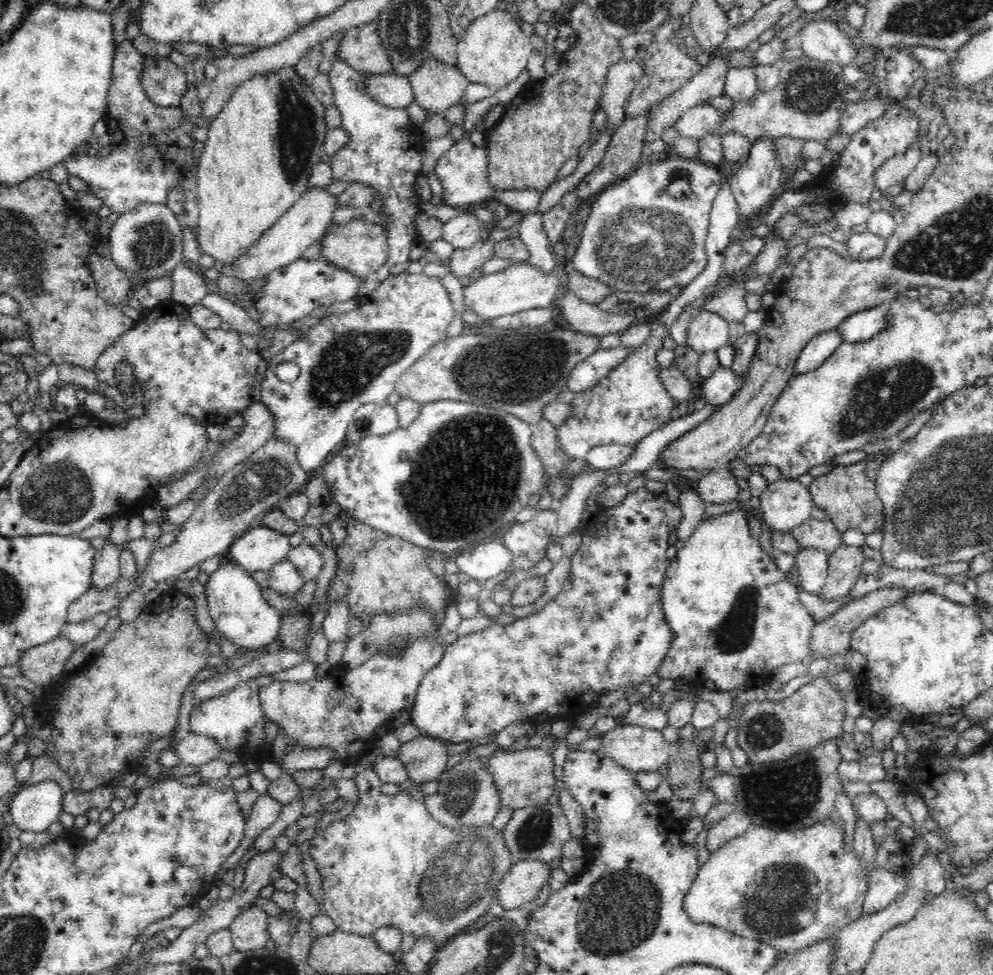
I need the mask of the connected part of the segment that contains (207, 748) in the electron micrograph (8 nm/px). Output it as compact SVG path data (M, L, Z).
M193 733L186 736L174 748L179 758L179 764L198 767L218 758L217 754L220 750L222 748L212 738Z

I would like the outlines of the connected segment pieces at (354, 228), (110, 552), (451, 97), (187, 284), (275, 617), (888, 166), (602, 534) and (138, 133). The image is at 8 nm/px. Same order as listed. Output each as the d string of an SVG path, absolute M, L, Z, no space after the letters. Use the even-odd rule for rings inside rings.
M352 218L346 224L331 224L327 233L320 241L322 259L328 260L354 273L360 282L370 274L375 274L379 266L386 263L389 256L388 233L382 224L369 222L366 219Z
M106 539L104 546L95 552L92 565L92 588L98 591L108 591L114 587L120 578L119 560L122 548Z
M426 58L420 68L408 76L415 101L428 113L444 114L456 104L461 104L469 80L458 68L444 66L436 58Z
M184 260L176 265L169 277L173 282L172 300L191 307L198 304L208 294L208 286L202 275L192 269Z
M228 560L211 573L206 587L208 608L216 624L216 630L223 637L236 644L242 652L263 649L278 640L281 630L281 614L269 605L263 597L263 590L244 568Z
M914 142L902 156L893 157L878 168L875 188L884 192L889 187L900 184L915 170L916 165L922 158L921 142Z
M645 487L638 490L630 490L624 500L616 500L618 506L599 509L599 511L581 529L582 542L579 549L571 556L571 573L565 581L564 587L555 598L550 601L538 613L529 615L524 619L518 619L513 624L501 626L496 622L492 627L485 630L478 630L473 634L459 637L456 642L448 645L440 663L428 672L421 680L415 699L410 708L410 720L412 724L422 731L422 735L433 737L438 741L452 744L468 743L479 738L489 737L500 733L504 728L517 722L545 716L548 722L568 721L569 723L580 716L585 708L590 707L596 698L607 694L610 690L624 688L631 691L632 686L647 680L647 677L656 674L658 668L662 668L664 658L668 656L668 650L672 646L674 633L668 625L668 621L662 612L662 584L666 576L666 569L669 561L666 557L666 550L669 534L678 528L682 511L679 503L668 501L664 491L652 492Z
M128 40L115 47L112 64L112 82L108 90L107 114L105 115L107 134L110 136L112 151L108 156L99 155L66 157L64 167L69 175L83 180L90 192L102 200L111 212L120 215L140 204L165 204L170 192L180 187L183 209L176 213L180 228L195 228L199 219L197 203L197 166L194 163L193 131L196 126L186 120L181 107L161 108L153 104L146 95L140 76L144 70L145 56Z

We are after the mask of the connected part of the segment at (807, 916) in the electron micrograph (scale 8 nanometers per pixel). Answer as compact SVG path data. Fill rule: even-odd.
M836 810L830 812L826 820L804 829L776 830L752 825L711 853L685 896L684 910L694 924L711 924L738 936L765 942L781 954L810 948L862 916L868 890L866 869L853 849L850 853L844 851L843 834L844 823Z

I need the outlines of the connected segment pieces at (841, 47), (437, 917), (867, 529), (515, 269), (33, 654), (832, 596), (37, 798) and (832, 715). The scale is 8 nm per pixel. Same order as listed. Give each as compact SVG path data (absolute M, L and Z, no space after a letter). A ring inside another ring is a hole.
M812 21L804 26L799 36L807 58L839 65L854 62L854 43L836 21Z
M363 769L353 779L359 792L359 800L355 804L353 811L345 819L336 820L323 831L314 833L314 839L310 841L311 844L308 850L312 860L316 863L316 869L322 876L321 881L324 892L322 909L334 920L337 928L357 935L372 935L377 928L392 925L392 927L400 928L403 934L413 934L415 938L428 937L428 939L432 939L434 947L439 948L454 935L474 928L488 919L486 909L492 908L492 904L497 904L495 886L500 882L502 876L512 868L512 864L515 864L510 852L504 846L503 830L497 830L491 824L476 827L458 826L458 828L448 828L440 824L428 812L427 806L422 800L414 800L412 796L404 792L399 792L392 796L384 795L380 791L380 786L382 786L383 782L378 778L374 770Z
M886 455L868 456L856 464L836 465L830 472L816 477L807 487L812 493L815 506L826 512L827 517L841 532L854 529L870 534L882 529L884 524L884 507L875 491L875 476Z
M528 262L514 263L502 271L482 275L463 288L466 309L473 310L480 316L480 324L486 324L490 319L516 314L532 308L551 309L556 304L556 292L560 286L560 278L555 271L544 273Z
M61 637L39 645L24 652L17 666L22 671L22 676L36 685L50 687L54 681L65 675L67 660L80 647Z
M838 547L829 556L828 578L820 589L820 599L831 602L846 598L860 576L865 559L860 548Z
M45 779L19 788L11 799L9 813L20 830L47 832L48 826L54 824L63 811L63 795L58 782Z
M826 675L813 679L780 701L750 701L743 706L737 724L737 746L746 752L750 763L783 761L822 743L844 735L845 700L840 691L826 681Z

